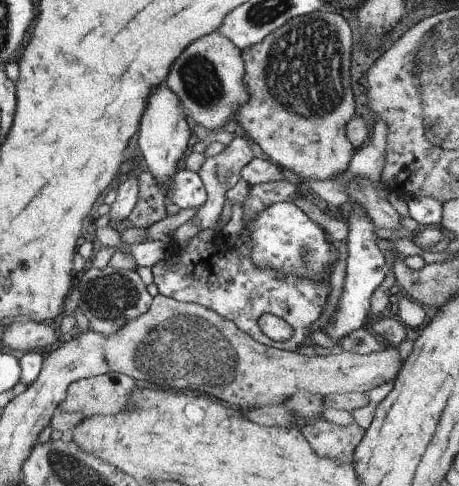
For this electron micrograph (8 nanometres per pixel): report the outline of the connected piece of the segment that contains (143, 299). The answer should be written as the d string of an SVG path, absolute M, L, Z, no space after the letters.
M89 265L78 274L78 278L80 299L77 307L88 318L89 330L94 330L106 338L118 332L126 322L144 314L153 301L153 296L135 270L116 270L110 266L98 270L96 266L92 268Z

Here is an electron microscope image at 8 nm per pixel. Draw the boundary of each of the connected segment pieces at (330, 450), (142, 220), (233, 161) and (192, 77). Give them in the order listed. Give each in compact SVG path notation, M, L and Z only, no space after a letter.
M318 418L311 425L300 429L316 456L336 460L338 464L353 462L355 448L365 433L365 430L354 422L343 426L324 418Z
M150 171L138 174L137 201L124 222L116 226L116 231L124 228L149 228L152 224L163 220L168 216L166 205L169 202L165 198L164 190L156 182Z
M237 134L230 142L227 149L215 156L208 157L206 162L202 164L202 168L200 168L198 174L204 183L207 192L207 200L193 216L196 226L200 226L201 229L212 228L220 219L222 207L224 206L224 202L226 202L226 193L237 182L240 182L240 179L242 179L241 172L244 170L244 166L248 166L254 158L254 154L250 149L251 143L252 142L246 138L246 136Z
M216 29L214 32L194 40L182 54L178 56L176 62L172 64L170 72L166 78L167 86L180 98L182 110L192 124L199 124L204 126L208 131L222 130L224 124L228 124L228 120L234 118L236 110L246 104L250 100L246 86L242 82L244 78L245 64L241 57L241 50L232 44L226 36L220 34L220 30Z

